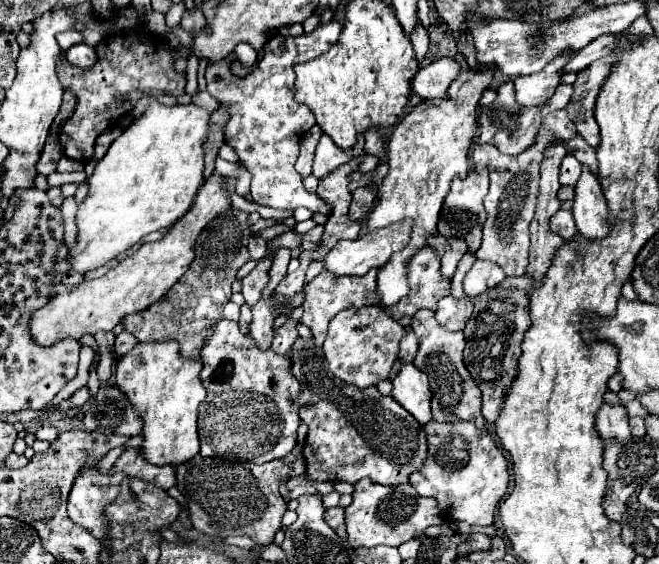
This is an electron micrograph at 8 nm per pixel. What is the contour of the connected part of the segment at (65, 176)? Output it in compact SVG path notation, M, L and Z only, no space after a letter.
M80 171L80 173L54 173L54 175L50 175L48 177L48 183L54 187L60 187L60 185L64 185L64 183L82 183L82 181L86 181L86 173L84 171Z

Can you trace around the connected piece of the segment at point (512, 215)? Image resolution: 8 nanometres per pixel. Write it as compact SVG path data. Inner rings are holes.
M554 111L544 117L544 123L540 127L538 139L534 147L524 151L524 155L510 157L502 155L494 145L476 145L472 149L472 161L474 169L482 171L484 167L490 171L490 191L484 199L484 207L488 213L488 219L484 223L484 239L480 249L476 251L478 259L488 259L498 263L508 277L520 277L528 269L528 249L530 249L530 231L528 225L534 217L536 197L538 197L538 179L540 179L540 161L544 155L544 149L554 143L556 139L562 139L568 143L576 135L574 123L570 123L566 111Z

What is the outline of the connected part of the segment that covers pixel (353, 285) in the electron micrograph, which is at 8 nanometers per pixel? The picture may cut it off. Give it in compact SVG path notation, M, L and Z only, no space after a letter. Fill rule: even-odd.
M322 269L312 281L308 281L304 285L306 299L302 303L304 313L302 313L300 321L312 331L314 341L318 343L319 347L323 346L327 337L328 323L336 313L340 313L342 309L350 309L350 307L364 307L364 305L378 305L380 303L378 293L376 293L376 273L378 273L378 269L370 269L362 277L338 277L332 271Z

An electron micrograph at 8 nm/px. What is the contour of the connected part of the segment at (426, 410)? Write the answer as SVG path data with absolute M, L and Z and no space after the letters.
M412 363L402 365L400 373L392 379L392 397L408 411L414 415L414 419L424 425L432 419L430 411L430 387L428 387L428 377L420 369L416 369Z

